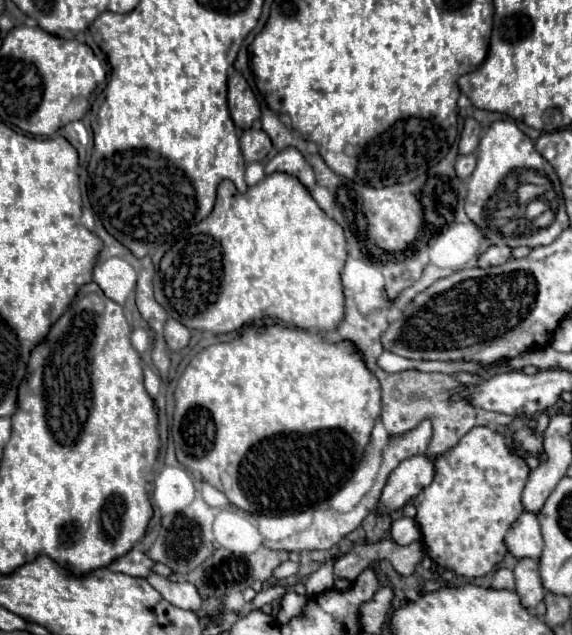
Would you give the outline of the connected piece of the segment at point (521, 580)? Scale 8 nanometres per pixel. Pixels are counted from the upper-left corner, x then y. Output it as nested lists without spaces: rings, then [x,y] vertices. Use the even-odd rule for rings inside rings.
[[[523,558],[515,566],[513,574],[515,574],[515,592],[519,594],[521,604],[525,608],[535,608],[545,596],[545,588],[539,578],[539,562]]]

